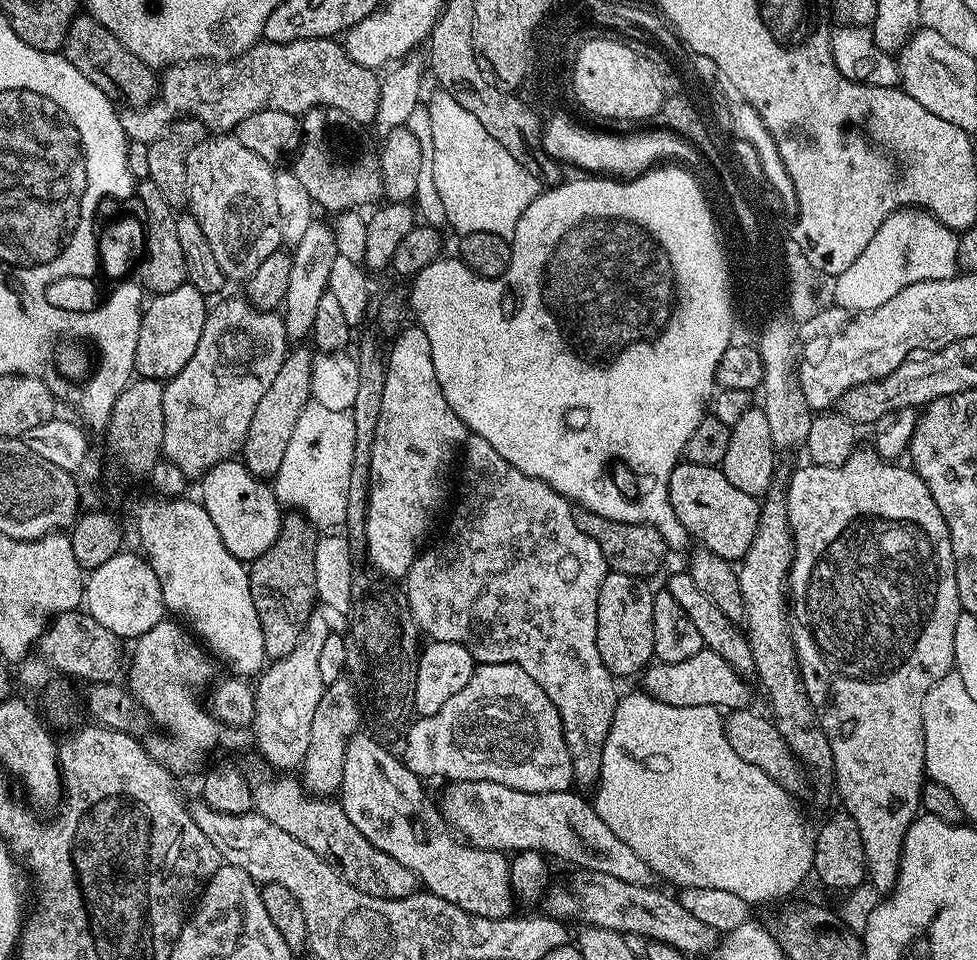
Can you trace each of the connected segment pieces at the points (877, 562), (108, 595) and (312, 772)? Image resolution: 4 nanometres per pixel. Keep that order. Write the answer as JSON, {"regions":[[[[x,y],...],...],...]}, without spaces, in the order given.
{"regions":[[[[871,446],[857,447],[856,451],[850,454],[850,458],[846,458],[846,462],[842,462],[842,466],[818,466],[811,462],[805,463],[805,468],[800,468],[788,480],[788,488],[786,487],[786,499],[788,502],[788,517],[790,518],[790,526],[792,527],[792,566],[788,569],[788,587],[787,595],[790,597],[790,620],[794,625],[795,631],[792,633],[792,645],[796,651],[796,663],[800,665],[800,677],[804,680],[804,689],[808,692],[810,702],[816,707],[816,715],[820,718],[820,725],[826,734],[826,738],[830,742],[830,750],[832,751],[832,767],[834,769],[834,788],[835,791],[840,791],[840,800],[843,811],[850,814],[850,818],[854,818],[854,822],[858,822],[858,834],[862,834],[862,850],[866,850],[866,866],[868,874],[866,877],[867,883],[875,888],[881,894],[887,894],[892,891],[898,878],[898,870],[900,869],[900,859],[902,858],[902,846],[906,838],[906,830],[910,830],[910,826],[916,821],[918,813],[921,811],[921,792],[926,781],[926,773],[924,771],[924,759],[926,758],[926,742],[924,741],[923,728],[923,702],[926,700],[926,694],[930,694],[930,690],[937,684],[941,678],[948,672],[953,671],[956,659],[954,658],[954,626],[958,622],[961,614],[960,599],[958,598],[958,582],[956,581],[956,559],[954,558],[954,550],[950,542],[950,530],[946,526],[946,518],[942,518],[942,510],[938,510],[938,502],[934,502],[934,494],[930,494],[930,486],[926,486],[926,482],[922,482],[922,478],[911,467],[899,468],[901,465],[896,462],[889,462],[880,459],[875,448]]],[[[122,550],[87,573],[84,604],[91,616],[106,626],[106,630],[114,630],[114,634],[121,638],[139,638],[146,634],[146,630],[154,630],[154,626],[165,619],[166,609],[162,586],[158,586],[158,578],[147,559],[128,551]]],[[[341,678],[327,685],[317,708],[314,709],[314,723],[310,726],[310,747],[306,749],[306,758],[302,765],[302,783],[311,795],[332,798],[339,793],[342,786],[342,762],[346,762],[346,746],[361,731],[360,720],[362,721],[362,708],[351,679]]]]}

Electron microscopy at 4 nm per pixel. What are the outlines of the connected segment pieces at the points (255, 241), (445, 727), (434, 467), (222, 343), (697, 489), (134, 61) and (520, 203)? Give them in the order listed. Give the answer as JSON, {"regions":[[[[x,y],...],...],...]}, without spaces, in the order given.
{"regions":[[[[232,134],[197,139],[188,152],[187,207],[202,226],[202,234],[206,234],[206,242],[210,242],[210,250],[214,250],[214,258],[229,281],[247,280],[265,258],[281,247],[275,177],[273,165],[246,150]]],[[[481,664],[477,667],[475,674],[470,678],[466,686],[459,690],[458,694],[447,698],[443,702],[442,708],[436,714],[430,714],[429,717],[421,716],[413,719],[407,725],[406,733],[408,737],[404,740],[404,752],[402,751],[402,759],[413,772],[414,775],[421,778],[427,776],[445,776],[445,781],[454,780],[481,780],[482,782],[498,782],[502,786],[510,786],[514,790],[526,790],[527,792],[566,792],[573,787],[572,763],[570,762],[570,750],[566,750],[566,738],[562,730],[562,718],[558,718],[558,710],[554,706],[554,702],[550,702],[550,698],[546,698],[546,690],[542,690],[542,686],[538,686],[538,682],[534,682],[534,678],[530,678],[530,674],[526,674],[526,670],[522,670],[522,666],[514,666],[513,664]]],[[[418,326],[401,327],[395,333],[396,341],[392,349],[386,352],[386,387],[382,390],[382,414],[378,417],[378,426],[374,429],[374,446],[370,450],[370,486],[368,487],[368,509],[366,510],[366,530],[364,531],[364,542],[366,545],[366,557],[384,576],[407,577],[410,566],[416,561],[426,541],[429,539],[428,531],[436,524],[444,503],[448,500],[448,475],[452,472],[452,463],[457,463],[461,455],[465,440],[470,433],[468,427],[454,414],[450,402],[446,402],[446,394],[442,394],[442,386],[438,386],[438,374],[434,374],[434,354],[430,354],[430,338],[426,338],[426,330]]],[[[247,298],[239,299],[211,305],[206,326],[202,326],[202,338],[190,362],[186,362],[186,367],[173,380],[164,384],[162,456],[190,478],[203,477],[215,464],[233,459],[243,449],[246,430],[250,430],[250,418],[254,418],[258,401],[266,394],[270,382],[274,382],[278,370],[282,370],[284,357],[290,351],[283,315],[279,311],[264,312],[255,308]]],[[[687,462],[677,464],[675,470],[670,474],[668,497],[678,522],[682,522],[682,526],[686,526],[689,537],[697,545],[708,548],[729,562],[743,560],[746,550],[750,550],[750,542],[754,542],[754,530],[758,530],[761,501],[757,497],[738,490],[719,467],[698,466]]],[[[78,14],[72,20],[64,39],[62,54],[71,62],[74,70],[82,74],[82,78],[90,78],[90,82],[94,82],[94,86],[98,86],[98,90],[102,90],[102,94],[106,94],[117,105],[144,108],[156,98],[157,73],[91,14]]],[[[436,90],[436,93],[426,100],[426,107],[430,114],[430,138],[434,146],[434,154],[430,158],[432,184],[436,187],[436,196],[440,199],[440,208],[444,211],[449,226],[460,236],[481,232],[515,237],[518,218],[526,214],[526,206],[530,206],[530,202],[534,202],[534,198],[542,191],[540,181],[510,155],[506,146],[498,146],[498,142],[494,142],[494,138],[486,134],[482,122],[478,122],[478,118],[474,118],[470,110],[462,110],[462,106],[454,102],[449,92]]]]}

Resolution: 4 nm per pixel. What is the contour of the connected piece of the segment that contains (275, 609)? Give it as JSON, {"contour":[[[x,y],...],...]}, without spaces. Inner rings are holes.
{"contour":[[[288,510],[280,521],[280,533],[274,538],[274,546],[248,568],[250,598],[254,598],[254,610],[258,610],[258,622],[262,626],[264,654],[269,661],[280,660],[294,650],[310,614],[317,607],[314,586],[314,550],[318,529],[300,512]]]}

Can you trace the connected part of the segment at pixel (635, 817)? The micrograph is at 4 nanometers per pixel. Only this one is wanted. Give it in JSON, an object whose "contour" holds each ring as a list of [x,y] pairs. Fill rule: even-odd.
{"contour":[[[637,690],[629,696],[619,697],[614,718],[610,730],[606,734],[606,742],[602,750],[602,762],[600,763],[600,778],[594,785],[596,800],[594,807],[598,818],[650,866],[657,877],[660,876],[680,888],[709,888],[710,890],[730,890],[730,894],[738,894],[750,906],[756,906],[763,900],[776,900],[779,896],[788,896],[807,876],[813,871],[812,850],[814,847],[814,836],[808,833],[808,824],[800,813],[800,808],[792,793],[786,791],[774,778],[770,778],[758,766],[750,766],[750,762],[742,762],[738,754],[734,754],[734,746],[724,733],[725,717],[721,709],[710,706],[670,706],[666,702],[658,702],[654,697]]]}

